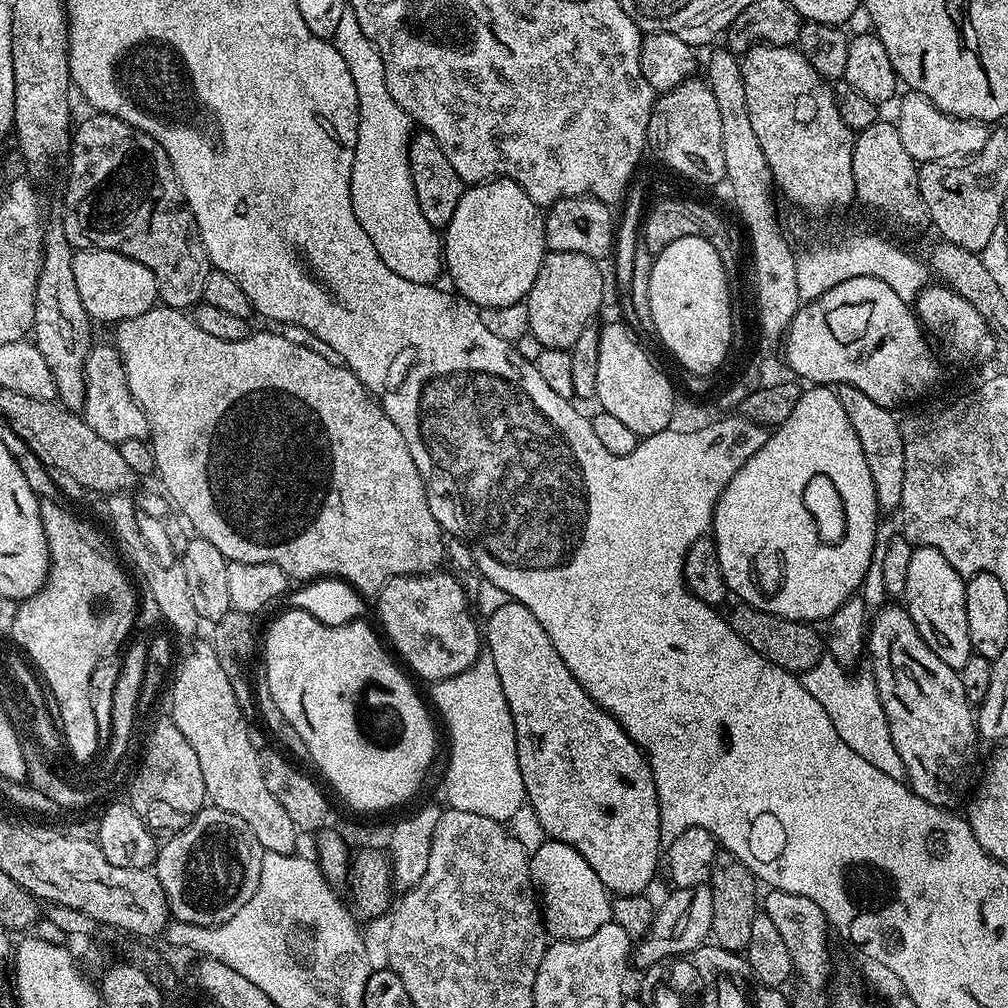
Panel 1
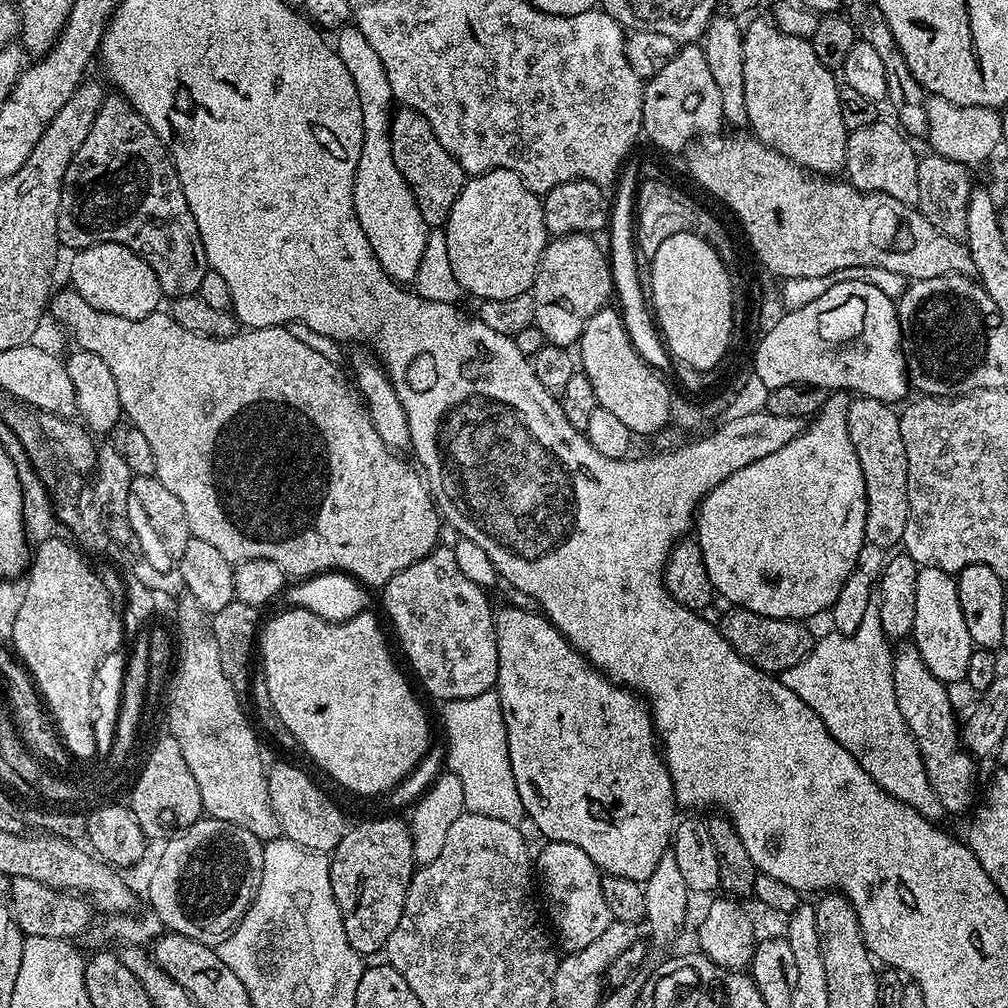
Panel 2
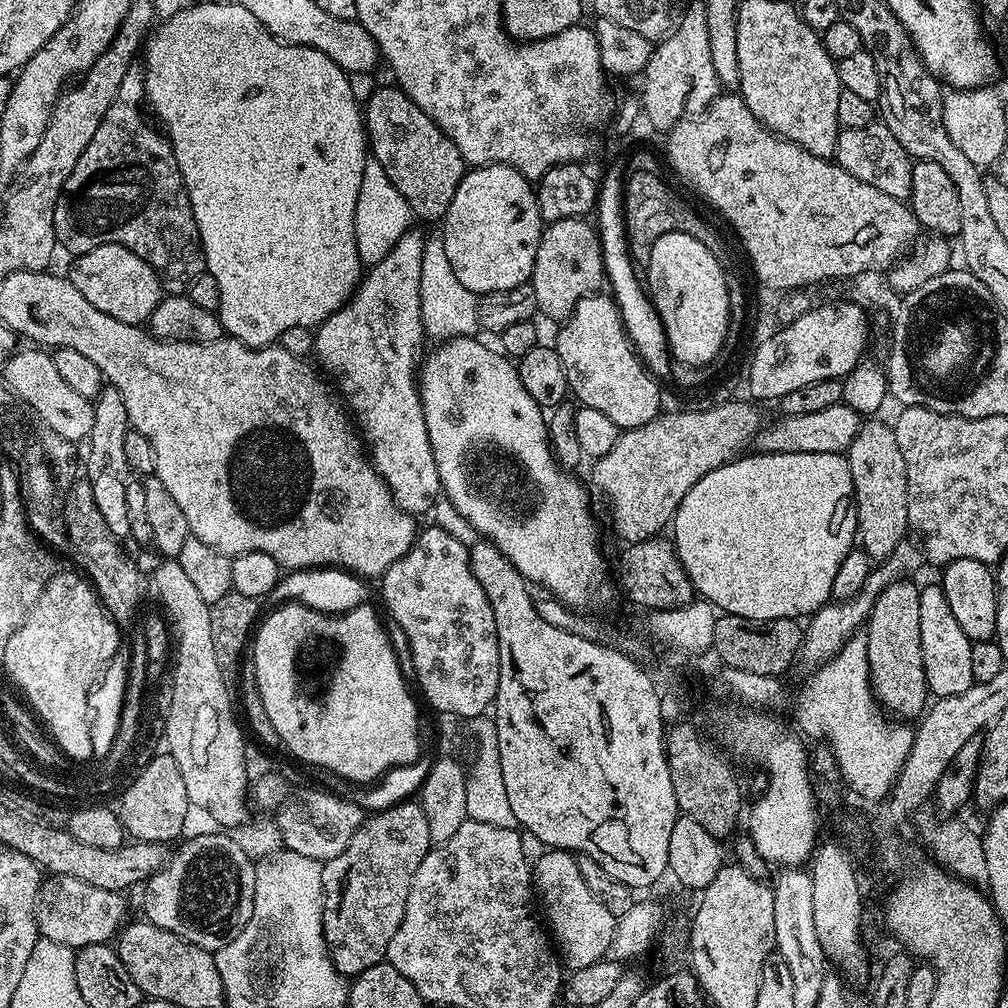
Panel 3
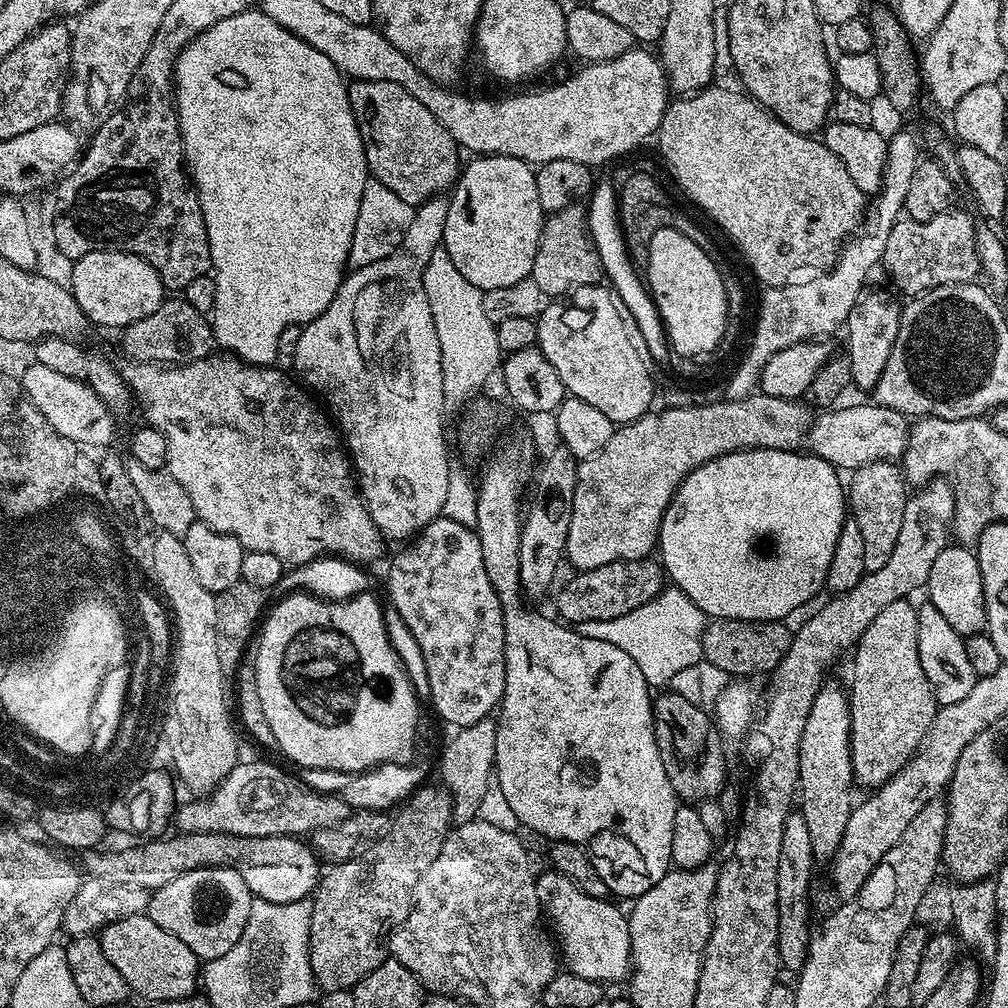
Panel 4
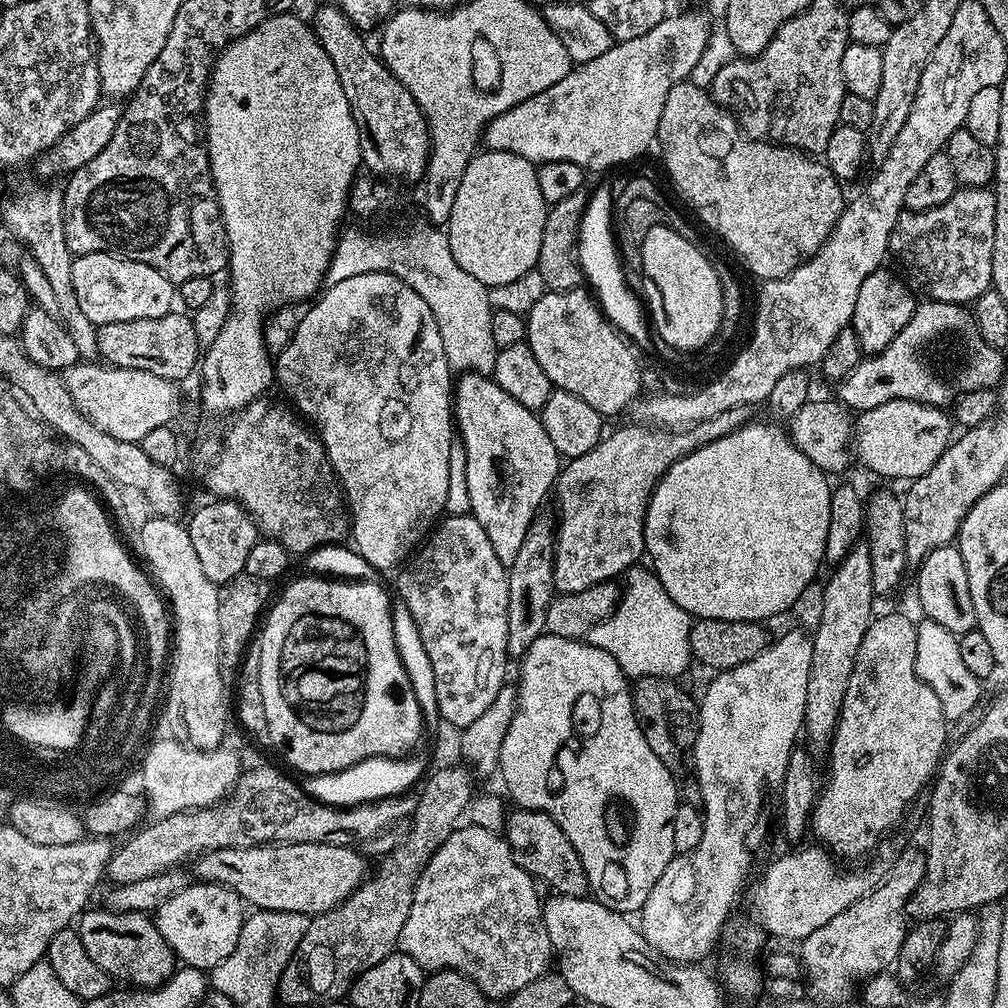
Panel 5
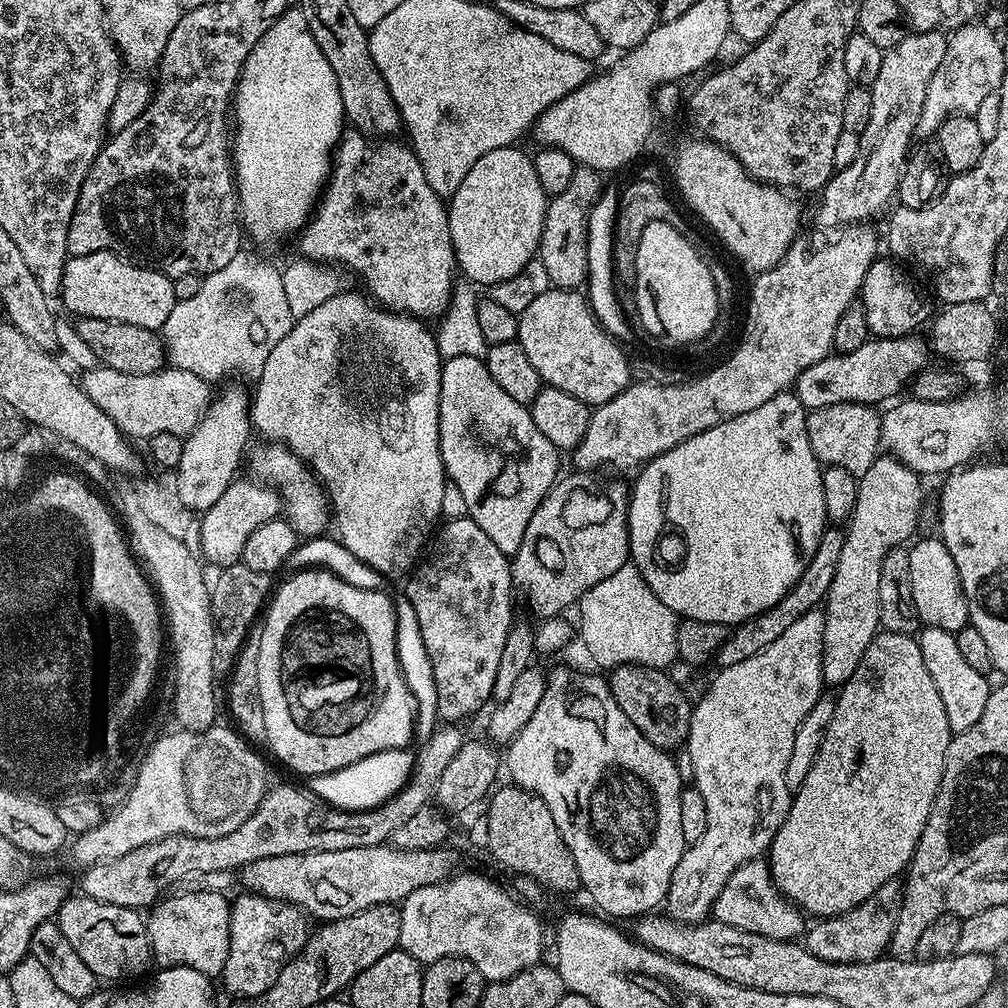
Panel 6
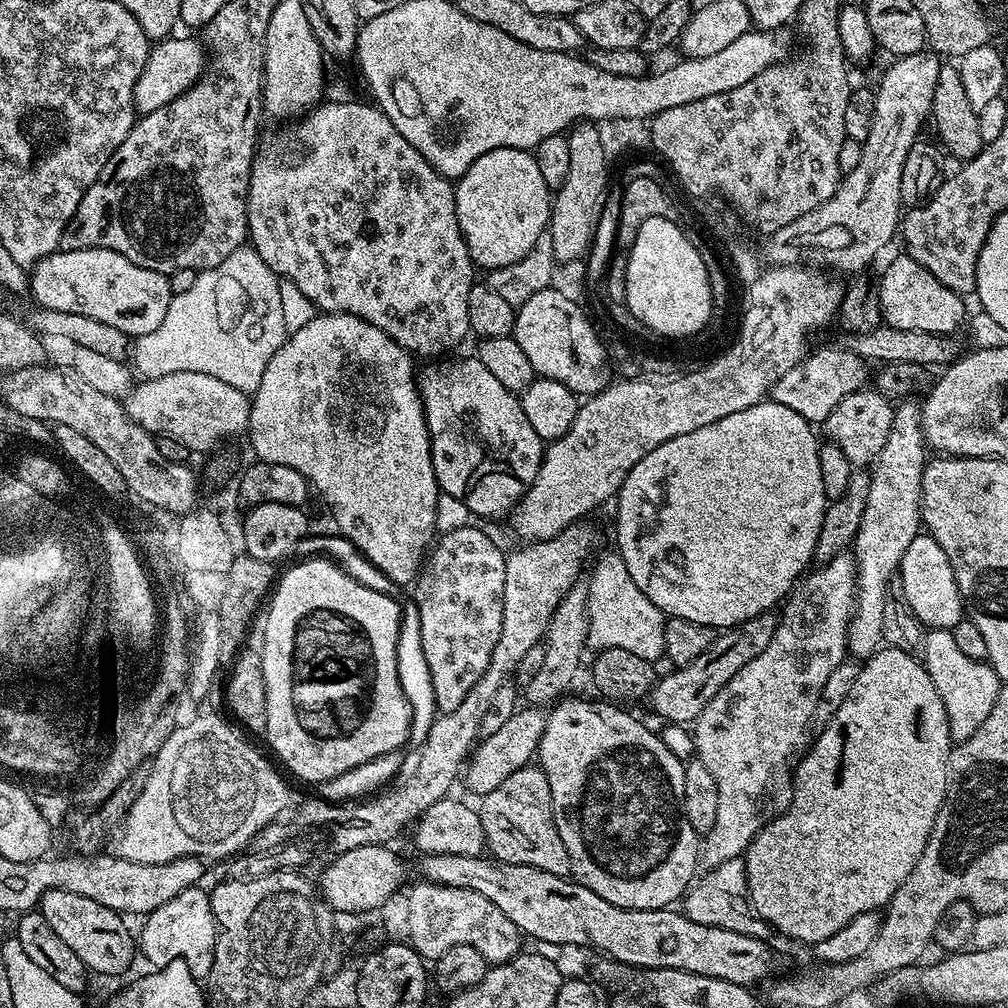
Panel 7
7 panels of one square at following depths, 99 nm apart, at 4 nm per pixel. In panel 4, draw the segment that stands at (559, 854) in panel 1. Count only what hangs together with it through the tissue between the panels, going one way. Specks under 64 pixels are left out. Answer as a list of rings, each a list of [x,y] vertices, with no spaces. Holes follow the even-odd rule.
[[[545,870],[536,876],[536,893],[543,915],[558,941],[559,955],[563,963],[564,960],[568,963],[565,964],[567,971],[578,974],[578,978],[590,978],[601,986],[629,979],[632,943],[628,918],[611,904],[611,899],[599,900],[586,894],[574,886],[570,878],[555,870]]]

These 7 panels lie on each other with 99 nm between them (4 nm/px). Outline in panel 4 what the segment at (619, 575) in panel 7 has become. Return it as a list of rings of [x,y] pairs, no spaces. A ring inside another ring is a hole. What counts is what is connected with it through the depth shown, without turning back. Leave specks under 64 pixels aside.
[[[666,586],[654,599],[636,607],[629,614],[619,615],[606,622],[580,623],[576,628],[586,638],[610,642],[610,646],[618,646],[618,650],[630,654],[649,686],[668,686],[675,676],[682,675],[687,668],[688,671],[695,669],[704,659],[702,634],[707,621],[704,612],[686,594],[682,594],[675,586]]]

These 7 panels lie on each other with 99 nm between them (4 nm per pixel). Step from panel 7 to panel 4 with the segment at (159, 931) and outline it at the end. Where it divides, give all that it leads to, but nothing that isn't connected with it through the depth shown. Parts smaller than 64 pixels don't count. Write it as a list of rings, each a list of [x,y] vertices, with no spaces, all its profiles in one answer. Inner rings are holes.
[[[199,868],[178,874],[174,882],[155,889],[149,898],[146,914],[174,938],[182,938],[201,961],[222,958],[246,930],[253,894],[233,868]]]

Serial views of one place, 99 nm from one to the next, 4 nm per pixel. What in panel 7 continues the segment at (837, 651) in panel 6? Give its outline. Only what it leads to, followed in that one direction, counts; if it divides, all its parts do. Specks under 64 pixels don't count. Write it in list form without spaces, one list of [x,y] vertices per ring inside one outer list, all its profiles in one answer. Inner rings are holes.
[[[905,398],[895,405],[892,421],[890,422],[890,435],[886,437],[886,446],[882,446],[882,454],[878,454],[876,463],[870,468],[870,494],[866,494],[866,510],[862,514],[862,526],[858,526],[858,534],[856,541],[852,543],[850,552],[856,561],[856,604],[852,609],[852,621],[848,624],[848,652],[851,653],[857,661],[863,662],[877,651],[885,643],[882,632],[882,609],[886,603],[886,586],[890,582],[890,578],[897,575],[902,562],[902,554],[906,554],[906,550],[910,546],[910,542],[914,542],[914,538],[921,535],[922,517],[920,515],[920,495],[922,494],[922,474],[924,473],[924,465],[926,463],[926,445],[924,443],[924,431],[920,425],[920,407],[915,399]]]

